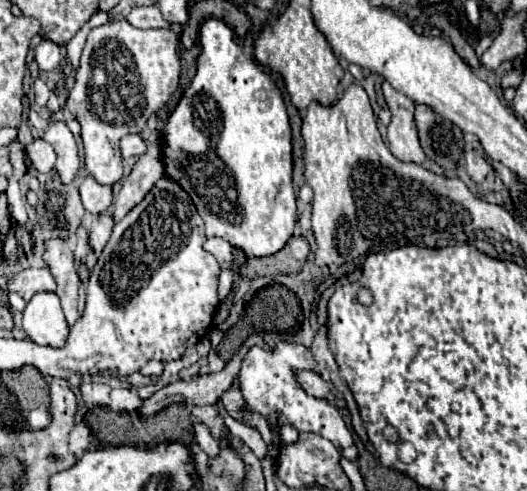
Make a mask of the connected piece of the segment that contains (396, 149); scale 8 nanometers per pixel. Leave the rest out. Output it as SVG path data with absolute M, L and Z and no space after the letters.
M388 81L382 83L382 91L386 97L386 103L392 111L392 121L388 125L388 147L392 155L400 161L410 161L416 165L426 163L426 153L420 147L416 123L414 123L414 101L406 95L398 93Z

